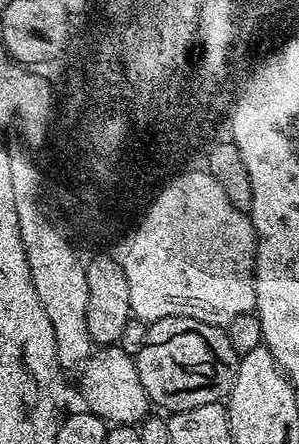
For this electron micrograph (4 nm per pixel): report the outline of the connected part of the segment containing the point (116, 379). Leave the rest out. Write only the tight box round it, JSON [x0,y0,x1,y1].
[81,344,152,424]

